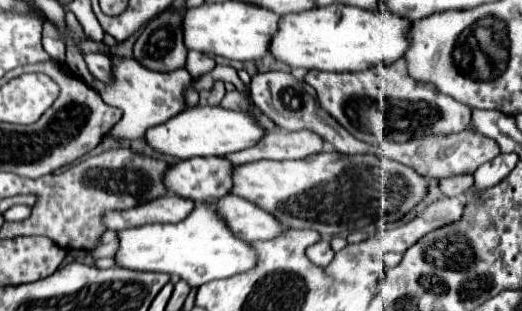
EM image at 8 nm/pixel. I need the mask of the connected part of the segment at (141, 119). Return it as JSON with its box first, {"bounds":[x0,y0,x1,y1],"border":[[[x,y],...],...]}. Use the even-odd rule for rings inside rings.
{"bounds":[98,57,192,139],"border":[[[112,57],[112,61],[114,61],[114,83],[104,85],[98,81],[98,89],[104,103],[116,105],[124,111],[122,119],[112,129],[114,137],[122,137],[122,139],[142,137],[150,127],[168,121],[170,117],[174,117],[184,109],[184,91],[190,87],[190,81],[192,81],[186,67],[180,67],[170,73],[160,73],[140,65],[136,59]]]}

